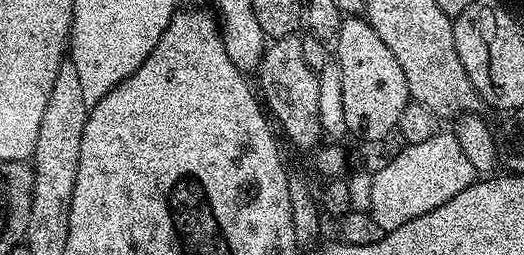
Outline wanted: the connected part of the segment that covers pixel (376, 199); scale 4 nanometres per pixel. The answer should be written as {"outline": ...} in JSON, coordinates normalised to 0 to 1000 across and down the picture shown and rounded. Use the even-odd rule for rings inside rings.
{"outline":[[[863,518],[832,522],[807,561],[775,569],[765,600],[735,631],[737,647],[714,675],[708,718],[708,812],[702,835],[737,906],[769,890],[769,875],[784,875],[784,859],[800,859],[800,843],[815,843],[815,827],[830,827],[830,812],[845,812],[853,780],[868,780],[876,749],[912,706],[914,682],[899,655],[899,624],[876,576],[876,545]]]}

